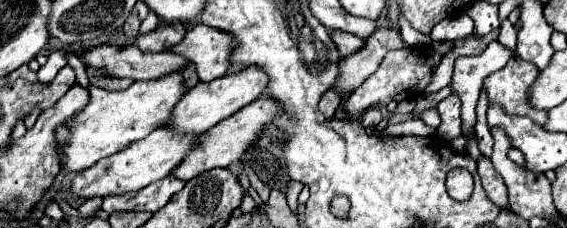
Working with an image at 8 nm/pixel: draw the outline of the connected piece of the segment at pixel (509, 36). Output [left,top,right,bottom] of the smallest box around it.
[498,19,516,49]

